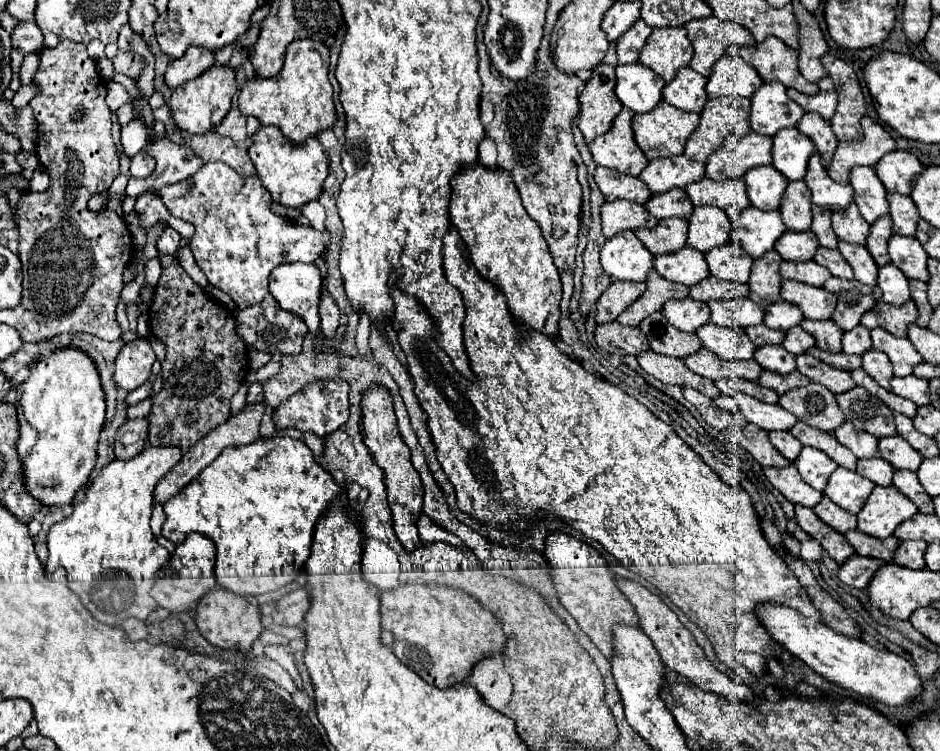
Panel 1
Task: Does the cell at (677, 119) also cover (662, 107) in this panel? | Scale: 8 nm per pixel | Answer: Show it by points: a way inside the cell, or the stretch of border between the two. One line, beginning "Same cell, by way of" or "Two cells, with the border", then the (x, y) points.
Same cell, by way of (668, 114)

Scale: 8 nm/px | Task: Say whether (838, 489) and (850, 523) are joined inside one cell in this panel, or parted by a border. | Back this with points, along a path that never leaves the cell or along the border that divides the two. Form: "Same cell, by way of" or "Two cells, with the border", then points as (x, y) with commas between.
Two cells, with the border (823, 494), (827, 495), (835, 504), (837, 504), (837, 506), (841, 506), (841, 508), (844, 508), (845, 510), (847, 510), (847, 512), (857, 515)

